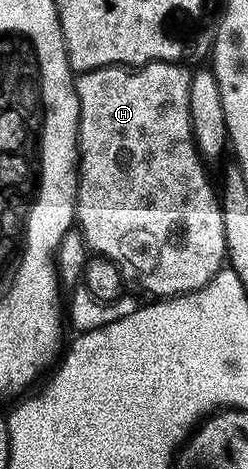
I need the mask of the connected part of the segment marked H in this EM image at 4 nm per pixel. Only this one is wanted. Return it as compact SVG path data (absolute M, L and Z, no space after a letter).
M149 62L146 66L138 68L128 68L125 66L103 66L99 70L85 70L82 71L75 78L75 91L77 92L77 100L79 101L79 187L75 193L75 222L78 228L84 234L84 244L86 249L92 255L100 258L107 258L116 266L121 272L124 283L136 286L136 291L144 290L145 293L151 294L147 296L154 296L156 299L162 300L164 298L173 298L176 294L188 294L197 288L201 288L205 284L209 284L209 280L213 280L213 276L217 276L219 270L224 269L227 262L227 245L225 244L225 220L221 220L221 208L219 207L220 195L211 187L211 178L207 175L205 159L195 147L195 137L191 131L191 117L189 116L189 84L191 83L192 71L186 65L176 64L174 62Z

